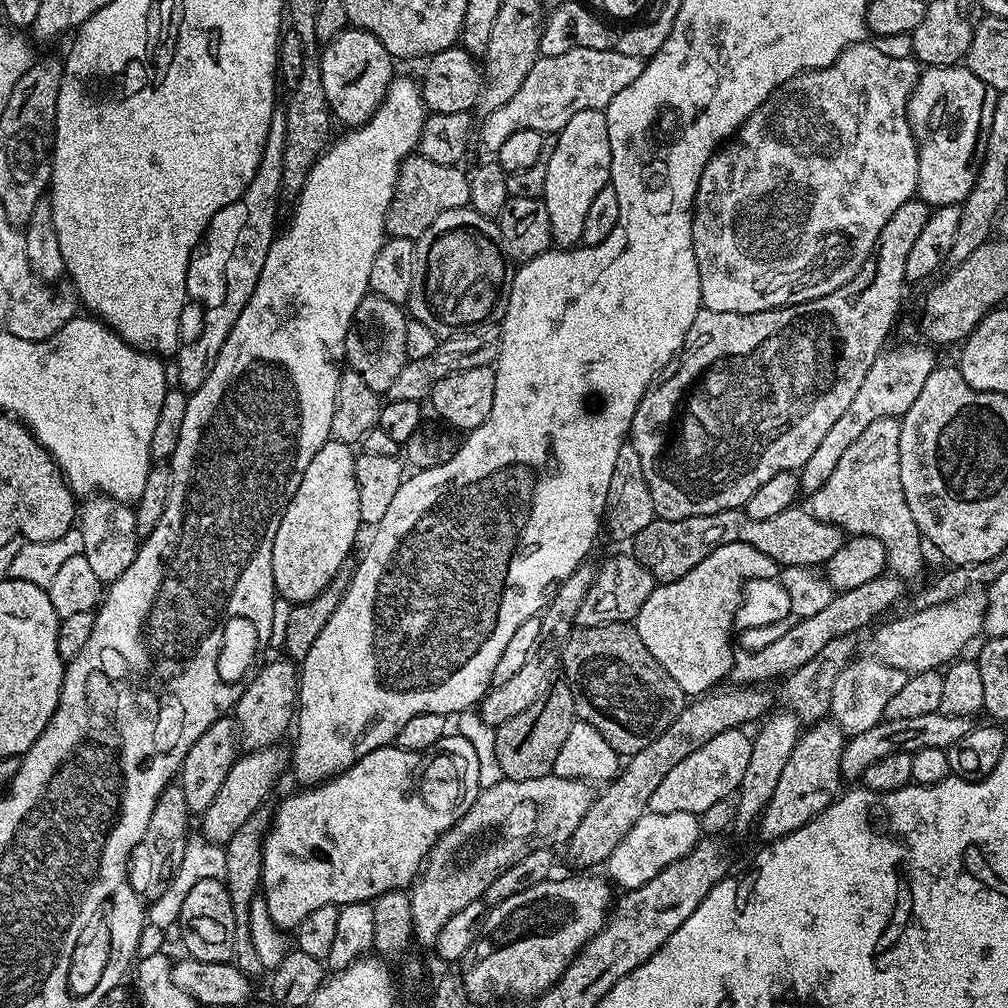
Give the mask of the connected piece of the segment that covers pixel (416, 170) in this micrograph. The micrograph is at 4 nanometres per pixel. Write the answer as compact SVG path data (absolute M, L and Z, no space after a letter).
M419 154L407 157L400 166L400 181L396 184L396 197L392 200L388 211L387 235L415 242L422 234L426 234L426 230L430 230L430 226L445 212L469 207L469 173L463 172L462 169L463 167L455 164L430 162L430 158Z

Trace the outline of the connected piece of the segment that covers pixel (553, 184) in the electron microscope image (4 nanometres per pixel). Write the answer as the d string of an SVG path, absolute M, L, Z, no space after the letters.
M595 108L574 114L574 118L570 118L570 122L560 129L555 140L556 145L553 148L551 145L546 156L548 165L542 199L546 214L550 214L553 241L560 246L576 246L580 244L582 225L586 222L586 213L590 211L594 197L598 190L609 187L612 179L610 134L603 111Z

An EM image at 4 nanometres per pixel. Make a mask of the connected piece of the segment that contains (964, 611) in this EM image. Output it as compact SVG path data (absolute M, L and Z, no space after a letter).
M969 586L955 598L923 607L909 616L900 616L889 624L879 625L881 628L876 632L875 655L884 664L901 668L910 674L925 672L931 668L940 670L951 664L976 635L984 632L988 594L983 587Z

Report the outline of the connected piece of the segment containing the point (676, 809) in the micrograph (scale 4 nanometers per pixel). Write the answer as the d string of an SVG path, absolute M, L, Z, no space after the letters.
M735 728L718 734L718 738L710 738L706 746L694 750L690 758L682 758L662 782L650 794L647 811L658 814L678 814L679 812L701 813L710 810L714 802L733 795L742 782L742 774L746 774L746 766L750 762L752 736L747 731Z

